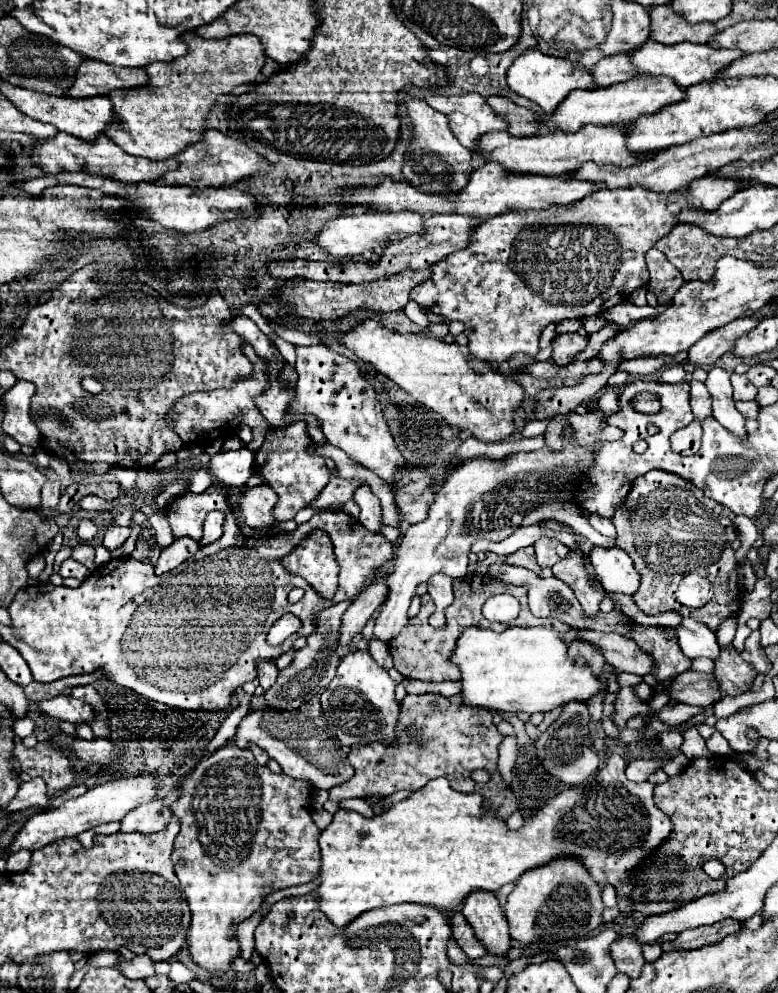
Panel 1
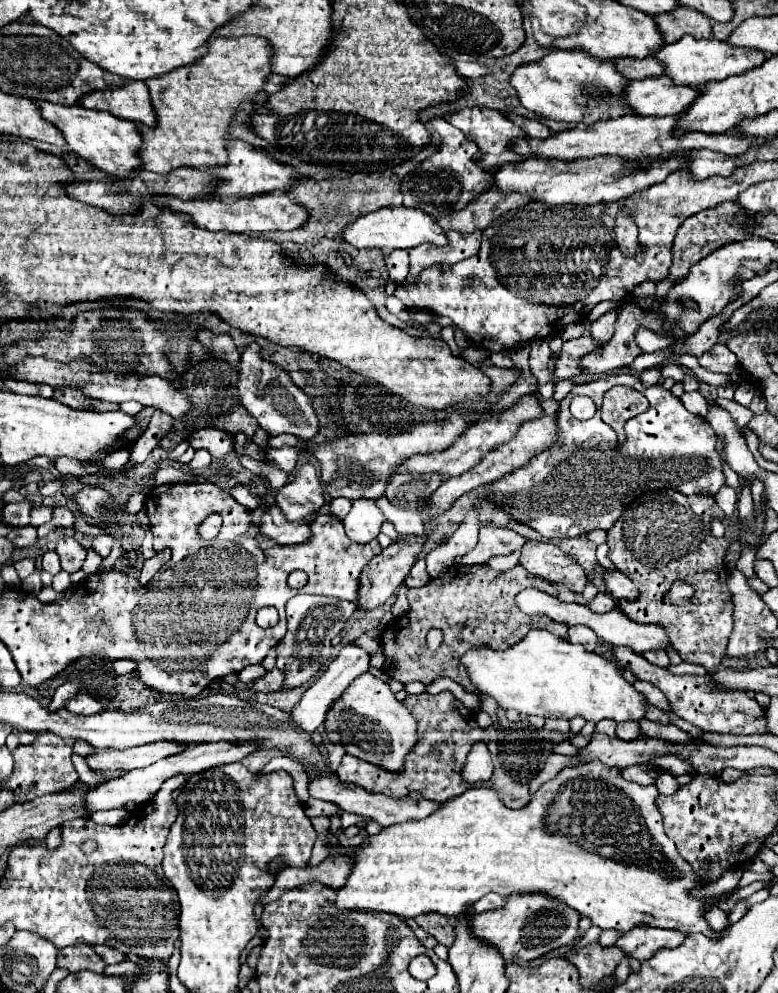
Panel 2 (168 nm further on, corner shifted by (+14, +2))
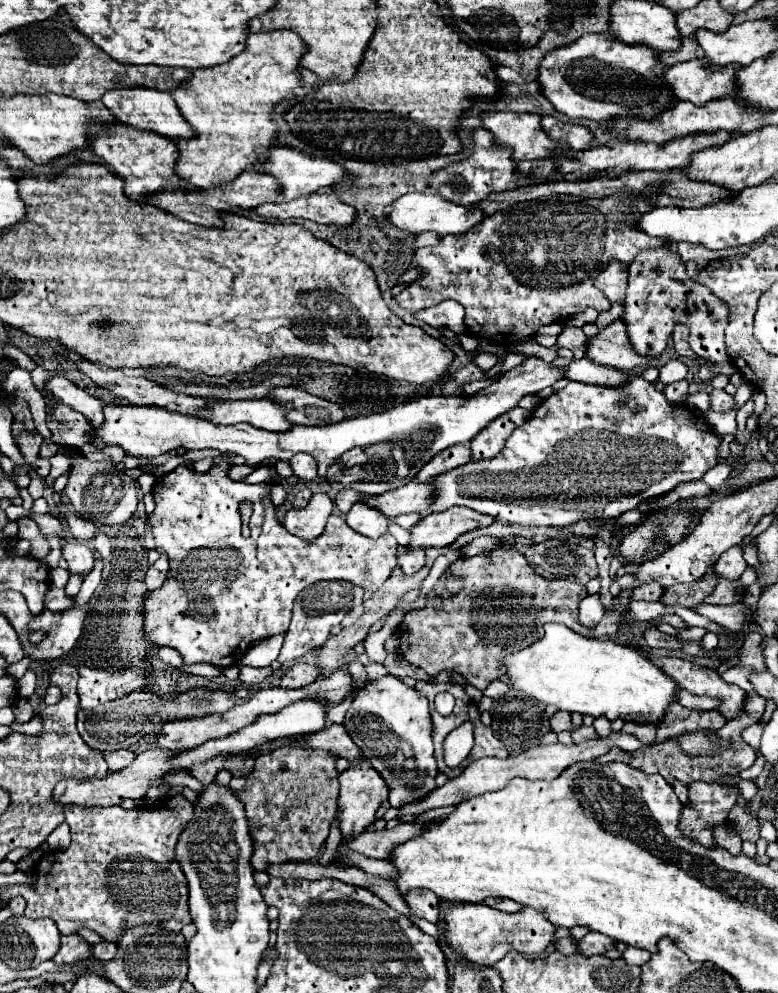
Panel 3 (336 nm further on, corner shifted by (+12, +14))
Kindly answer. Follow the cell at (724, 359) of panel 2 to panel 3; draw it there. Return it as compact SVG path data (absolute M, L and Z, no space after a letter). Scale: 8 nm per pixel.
M668 246L658 248L656 252L644 252L644 256L636 256L630 264L622 320L638 356L662 354L672 338L674 326L686 326L690 330L690 348L696 356L710 362L730 360L724 342L728 304L714 296L704 284L690 280L680 256L670 252Z

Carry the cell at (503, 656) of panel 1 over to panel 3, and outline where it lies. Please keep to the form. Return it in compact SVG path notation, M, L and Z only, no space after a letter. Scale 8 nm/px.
M544 624L544 632L544 638L504 658L504 680L514 690L566 712L606 716L608 720L660 722L678 686L642 652L608 638L580 636L564 624Z

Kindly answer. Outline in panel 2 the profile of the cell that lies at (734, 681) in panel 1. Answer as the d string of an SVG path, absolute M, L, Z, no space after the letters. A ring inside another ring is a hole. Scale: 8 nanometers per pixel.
M662 490L654 494L648 492L636 498L630 508L620 516L618 524L608 530L608 558L616 564L622 574L626 574L640 588L640 600L620 602L624 614L630 616L634 622L664 626L674 650L684 662L704 664L710 670L722 662L726 654L728 636L732 632L732 602L730 590L726 586L728 570L724 564L724 556L730 544L712 536L712 516L722 518L722 510L716 504L714 496L684 496L674 490ZM676 582L684 582L688 584L688 588L672 588Z

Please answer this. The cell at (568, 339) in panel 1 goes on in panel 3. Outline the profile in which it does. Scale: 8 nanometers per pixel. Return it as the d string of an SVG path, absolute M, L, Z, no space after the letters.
M614 320L612 324L600 328L596 336L586 340L586 358L594 364L612 366L626 372L648 362L648 358L638 358L632 352L622 320Z

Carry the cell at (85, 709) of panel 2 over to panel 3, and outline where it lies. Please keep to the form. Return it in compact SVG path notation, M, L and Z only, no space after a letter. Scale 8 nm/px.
M80 666L78 668L78 696L80 696L80 708L82 710L94 710L98 704L106 704L110 700L116 700L128 692L134 690L146 690L146 676L138 668L124 668L122 672L114 672L110 668L88 668Z

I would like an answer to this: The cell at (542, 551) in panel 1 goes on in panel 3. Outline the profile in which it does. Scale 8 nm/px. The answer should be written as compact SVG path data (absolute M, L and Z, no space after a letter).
M546 540L532 544L524 552L526 560L536 574L544 578L578 578L580 584L596 578L598 568L594 552L580 544L568 544L564 540Z

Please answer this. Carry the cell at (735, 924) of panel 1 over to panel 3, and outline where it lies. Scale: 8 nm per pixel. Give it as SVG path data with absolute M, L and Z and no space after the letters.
M590 932L580 940L580 954L594 956L594 954L606 954L608 950L616 948L616 940L610 936L604 936L600 932Z

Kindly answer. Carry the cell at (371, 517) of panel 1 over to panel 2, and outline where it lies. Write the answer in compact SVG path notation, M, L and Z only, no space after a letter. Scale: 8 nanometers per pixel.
M356 500L352 502L350 514L342 520L346 534L350 540L368 544L380 534L380 526L384 524L384 514L380 508L370 500Z

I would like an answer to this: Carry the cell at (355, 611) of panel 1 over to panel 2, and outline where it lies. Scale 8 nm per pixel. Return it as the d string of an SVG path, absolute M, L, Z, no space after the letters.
M428 532L424 536L402 536L394 544L390 544L386 550L382 550L382 554L374 556L370 560L370 564L362 570L358 604L366 610L372 610L372 608L378 608L380 604L384 604L394 594L394 590L404 582L404 578L408 576L416 558L422 554L422 548L424 548L426 540L428 540Z

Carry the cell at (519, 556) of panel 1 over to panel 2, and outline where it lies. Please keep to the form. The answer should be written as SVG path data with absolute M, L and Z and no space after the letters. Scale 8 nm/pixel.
M485 526L480 528L476 548L462 557L457 557L455 562L463 566L485 564L489 558L510 554L520 546L522 546L522 536L518 536L516 532L510 532L508 528Z

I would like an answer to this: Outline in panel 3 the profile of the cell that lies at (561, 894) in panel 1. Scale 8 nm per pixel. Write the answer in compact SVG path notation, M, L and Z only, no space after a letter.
M460 904L446 914L444 930L446 940L466 960L478 966L494 966L502 956L506 956L506 952L516 950L516 946L518 952L526 956L542 954L554 942L554 932L558 928L552 922L548 922L544 912L538 912L530 906L524 906L520 912L508 914L486 904Z

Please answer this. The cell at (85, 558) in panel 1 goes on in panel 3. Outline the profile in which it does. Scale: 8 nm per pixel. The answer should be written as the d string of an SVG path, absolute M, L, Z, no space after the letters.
M78 540L66 542L66 546L62 548L62 556L68 562L70 572L86 574L86 572L90 572L94 568L94 554L92 554L92 550L86 544L78 542Z

